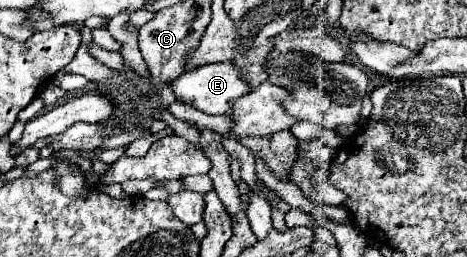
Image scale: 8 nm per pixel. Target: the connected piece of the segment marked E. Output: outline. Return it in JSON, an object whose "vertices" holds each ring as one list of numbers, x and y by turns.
{"vertices":[[212,63,212,65,202,65,200,69,182,73,172,83,172,91,178,99,182,99,184,103,190,103,192,107,196,107,208,115,222,115,222,113,230,113,234,101,250,91,250,83,242,77,242,73,236,65]]}

